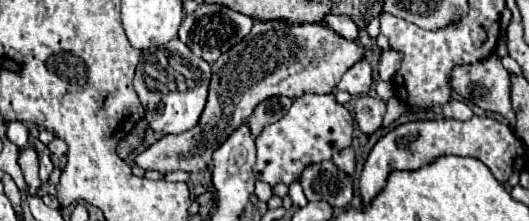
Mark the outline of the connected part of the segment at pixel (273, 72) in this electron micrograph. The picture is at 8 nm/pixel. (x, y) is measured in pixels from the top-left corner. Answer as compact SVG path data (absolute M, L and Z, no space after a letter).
M257 19L251 35L231 47L227 55L221 55L213 63L213 77L209 87L209 99L201 121L187 133L165 135L143 153L135 157L141 169L167 171L201 171L211 165L211 153L239 123L245 123L255 109L267 97L287 95L299 97L303 91L335 91L341 75L365 57L365 45L359 41L347 41L325 23L291 23L283 19L261 21Z

